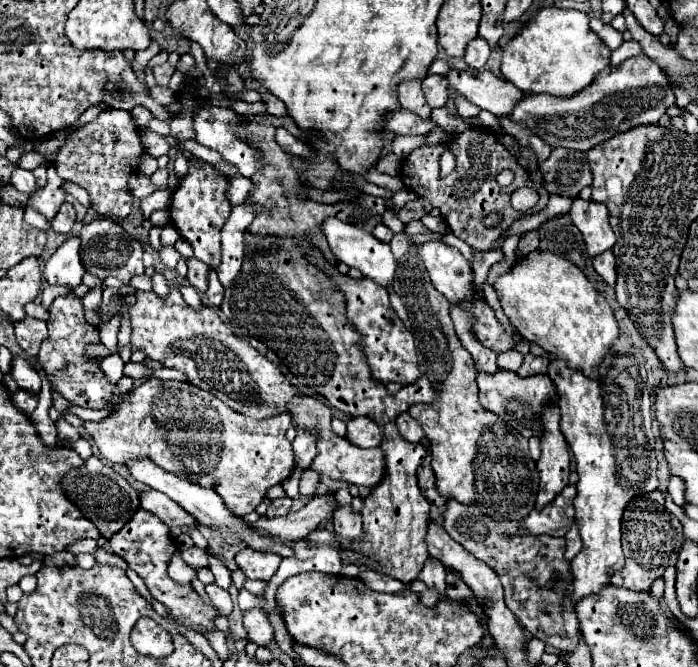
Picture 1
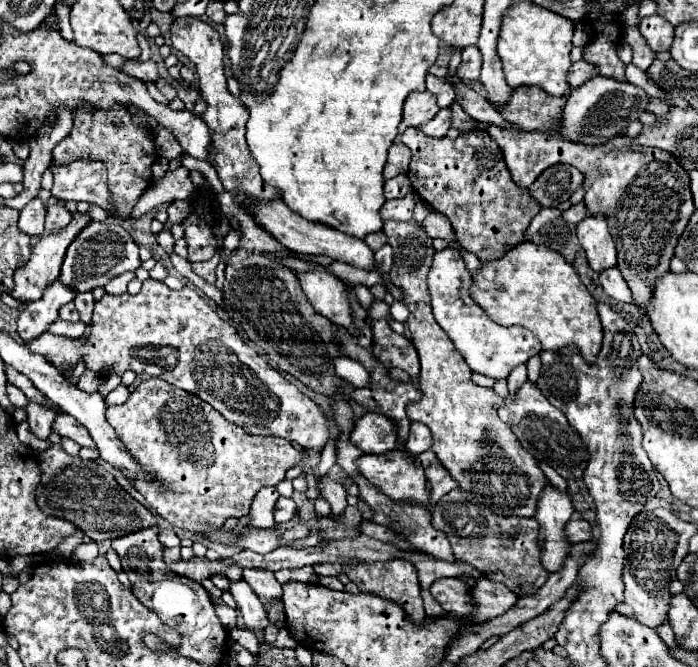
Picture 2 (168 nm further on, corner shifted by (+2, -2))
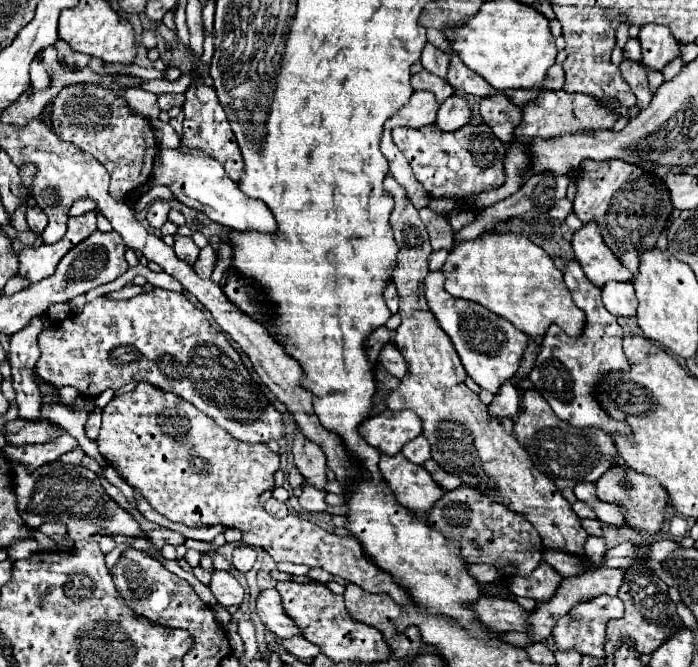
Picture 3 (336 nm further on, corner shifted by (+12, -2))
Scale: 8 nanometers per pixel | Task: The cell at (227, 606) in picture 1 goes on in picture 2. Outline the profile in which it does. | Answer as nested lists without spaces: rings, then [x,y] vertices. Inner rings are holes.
[[[220,598],[214,600],[214,608],[216,608],[216,614],[218,614],[220,622],[222,622],[228,630],[232,630],[232,628],[236,626],[236,610],[230,608],[228,604],[224,604]]]

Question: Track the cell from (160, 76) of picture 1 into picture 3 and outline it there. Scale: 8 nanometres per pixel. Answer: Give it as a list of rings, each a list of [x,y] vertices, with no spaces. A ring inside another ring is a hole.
[[[160,94],[158,96],[158,106],[160,110],[170,110],[174,106],[182,106],[184,104],[184,94]]]

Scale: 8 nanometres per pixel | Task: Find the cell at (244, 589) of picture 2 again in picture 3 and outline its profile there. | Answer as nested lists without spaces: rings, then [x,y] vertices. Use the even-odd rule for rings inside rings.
[[[214,572],[212,582],[210,582],[210,590],[218,602],[240,604],[244,600],[244,588],[228,572]]]

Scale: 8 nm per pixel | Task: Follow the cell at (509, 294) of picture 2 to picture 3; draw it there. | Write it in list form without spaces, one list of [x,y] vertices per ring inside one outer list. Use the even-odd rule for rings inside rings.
[[[484,232],[476,240],[464,240],[450,250],[440,270],[446,278],[444,288],[454,298],[482,304],[532,338],[544,336],[552,322],[568,332],[568,336],[582,334],[584,312],[572,302],[562,272],[540,246],[532,244],[522,234]]]

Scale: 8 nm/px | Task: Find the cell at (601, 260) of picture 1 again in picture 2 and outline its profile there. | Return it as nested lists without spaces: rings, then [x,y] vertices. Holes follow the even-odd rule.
[[[606,268],[606,272],[600,272],[600,286],[604,288],[604,292],[618,300],[618,302],[632,302],[630,290],[622,278],[622,274],[618,272],[618,268]]]

